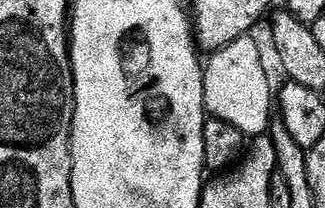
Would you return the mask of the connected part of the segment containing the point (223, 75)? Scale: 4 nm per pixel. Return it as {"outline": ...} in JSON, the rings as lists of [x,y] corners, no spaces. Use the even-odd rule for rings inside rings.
{"outline":[[[251,36],[240,37],[211,54],[203,66],[205,110],[212,117],[238,127],[249,138],[267,134],[274,117],[274,85],[272,89],[264,70],[264,57],[252,40]]]}

